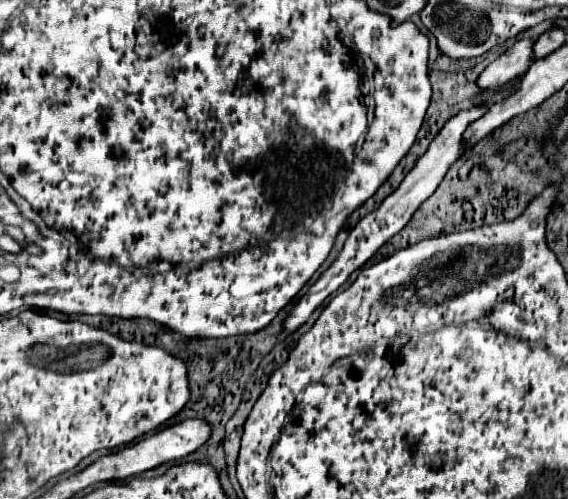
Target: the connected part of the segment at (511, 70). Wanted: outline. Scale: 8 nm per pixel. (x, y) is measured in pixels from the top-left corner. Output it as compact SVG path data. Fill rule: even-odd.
M523 38L517 40L505 54L501 54L497 60L493 60L483 74L479 76L477 84L485 90L489 88L501 88L505 86L509 80L523 76L531 64L535 62L533 58L533 38Z

